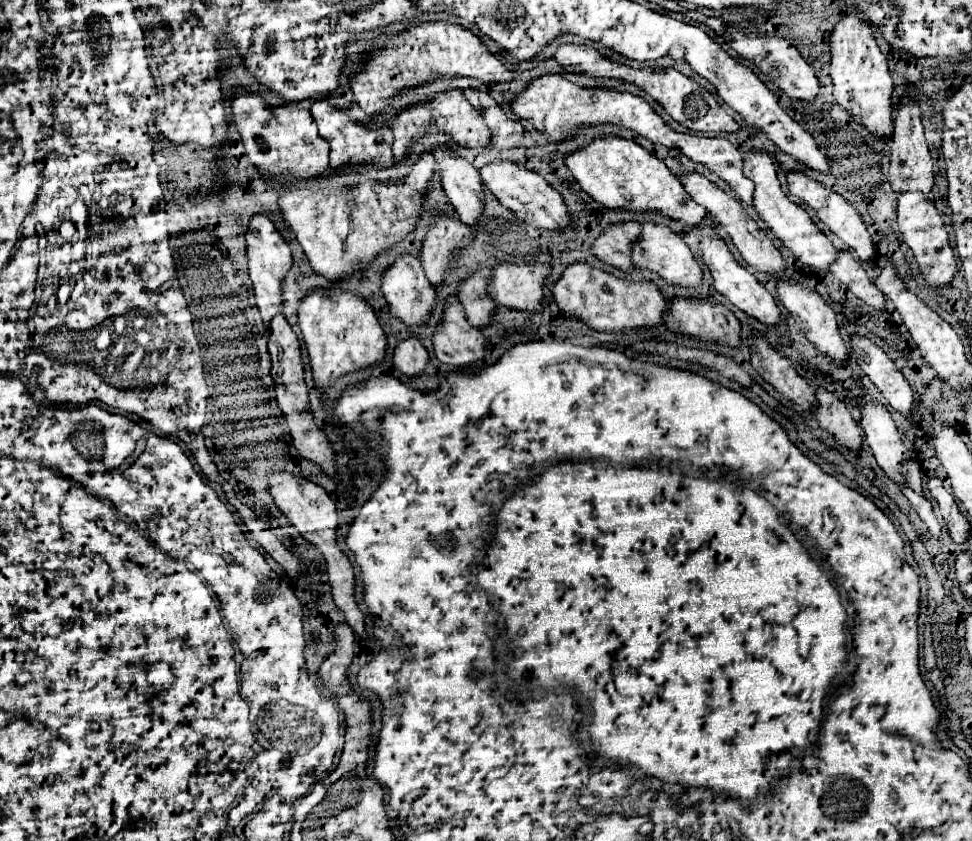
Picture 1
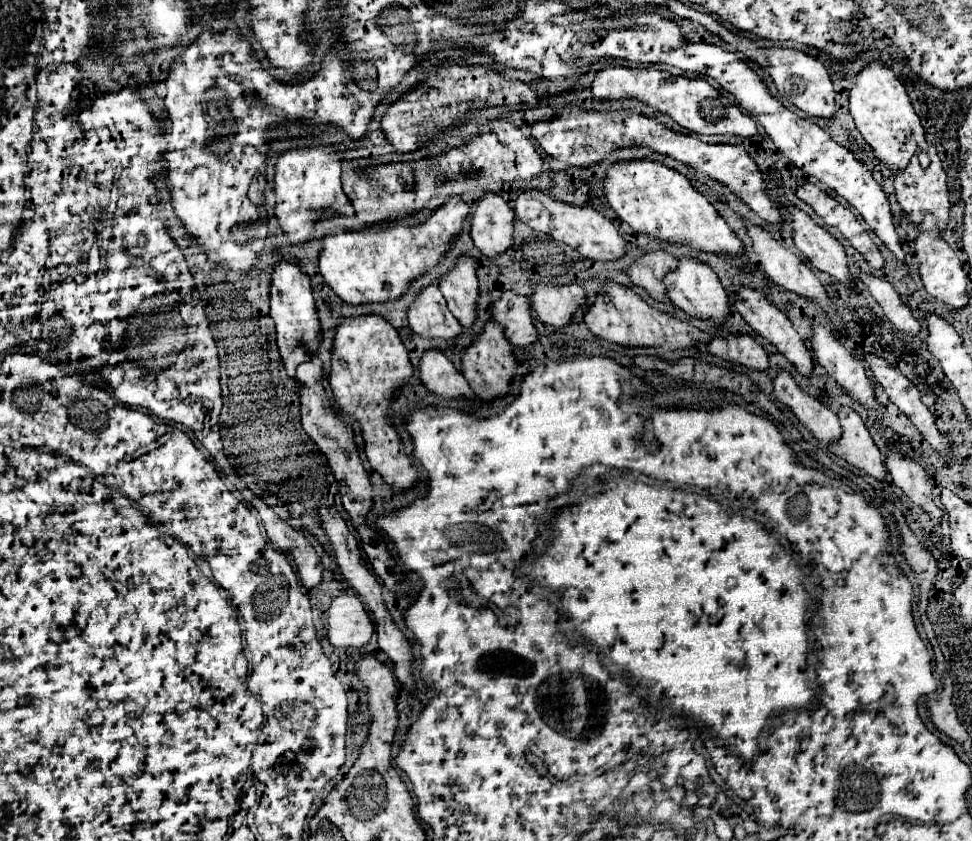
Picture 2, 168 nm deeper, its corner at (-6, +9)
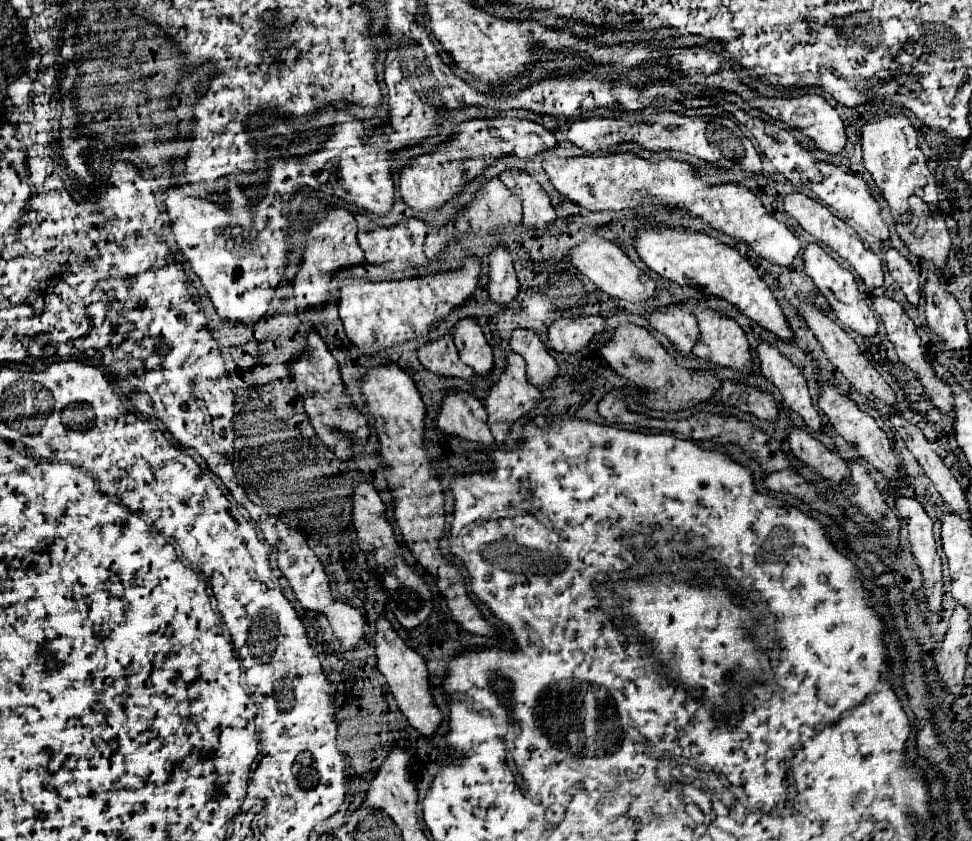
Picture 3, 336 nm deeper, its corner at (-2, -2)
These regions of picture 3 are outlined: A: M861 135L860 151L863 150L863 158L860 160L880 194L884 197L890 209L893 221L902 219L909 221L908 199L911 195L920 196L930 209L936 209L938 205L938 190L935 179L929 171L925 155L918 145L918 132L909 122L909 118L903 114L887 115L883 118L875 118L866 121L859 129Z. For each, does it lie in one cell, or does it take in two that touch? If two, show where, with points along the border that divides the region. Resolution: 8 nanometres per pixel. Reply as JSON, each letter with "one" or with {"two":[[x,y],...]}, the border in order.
{"A":"one"}

